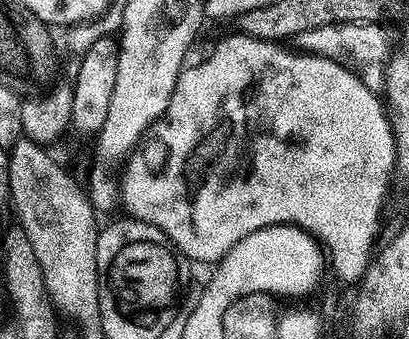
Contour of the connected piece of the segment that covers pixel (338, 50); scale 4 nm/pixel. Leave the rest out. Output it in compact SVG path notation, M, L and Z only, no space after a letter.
M332 22L308 28L294 35L292 42L307 55L332 60L349 73L355 74L369 90L377 91L383 85L384 69L388 64L388 38L382 28L376 22Z

